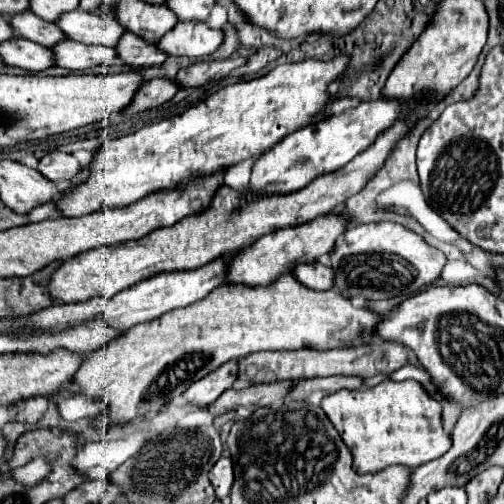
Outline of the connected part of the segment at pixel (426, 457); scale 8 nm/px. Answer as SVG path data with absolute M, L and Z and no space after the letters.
M385 380L367 390L337 390L323 398L321 408L351 450L357 474L371 474L371 470L377 472L393 464L417 468L439 458L451 446L451 434L443 428L441 402L417 380Z

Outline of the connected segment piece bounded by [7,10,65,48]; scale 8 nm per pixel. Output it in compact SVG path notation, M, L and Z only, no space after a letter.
M29 10L7 16L7 20L13 26L15 34L19 34L21 38L27 38L31 42L37 42L41 46L47 46L47 48L53 46L53 42L59 42L65 38L65 34L61 34L61 30L57 30L57 26L53 22L45 22L37 16L33 16Z

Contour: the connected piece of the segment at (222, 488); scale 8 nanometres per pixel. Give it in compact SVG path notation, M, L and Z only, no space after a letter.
M231 458L217 460L215 466L209 472L209 480L211 480L213 488L215 488L217 498L225 500L229 490L231 490L231 484L233 484L233 464L231 464Z

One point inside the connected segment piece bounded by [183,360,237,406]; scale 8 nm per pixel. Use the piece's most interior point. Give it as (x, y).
(201, 393)

